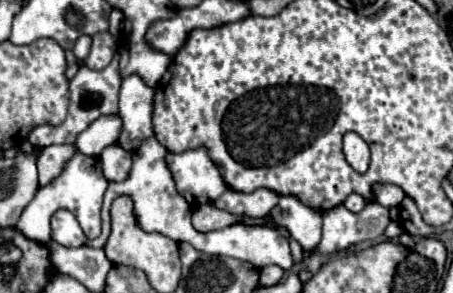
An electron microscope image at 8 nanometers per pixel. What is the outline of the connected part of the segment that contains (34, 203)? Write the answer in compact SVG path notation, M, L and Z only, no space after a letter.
M76 153L64 167L64 171L46 187L40 187L36 197L28 203L28 207L22 211L18 221L18 231L26 235L28 239L34 239L38 243L46 243L50 237L50 219L58 209L68 209L76 215L80 227L84 229L88 239L94 239L101 233L101 209L102 197L108 187L106 177L102 175L102 165L98 157L88 157L82 153Z

